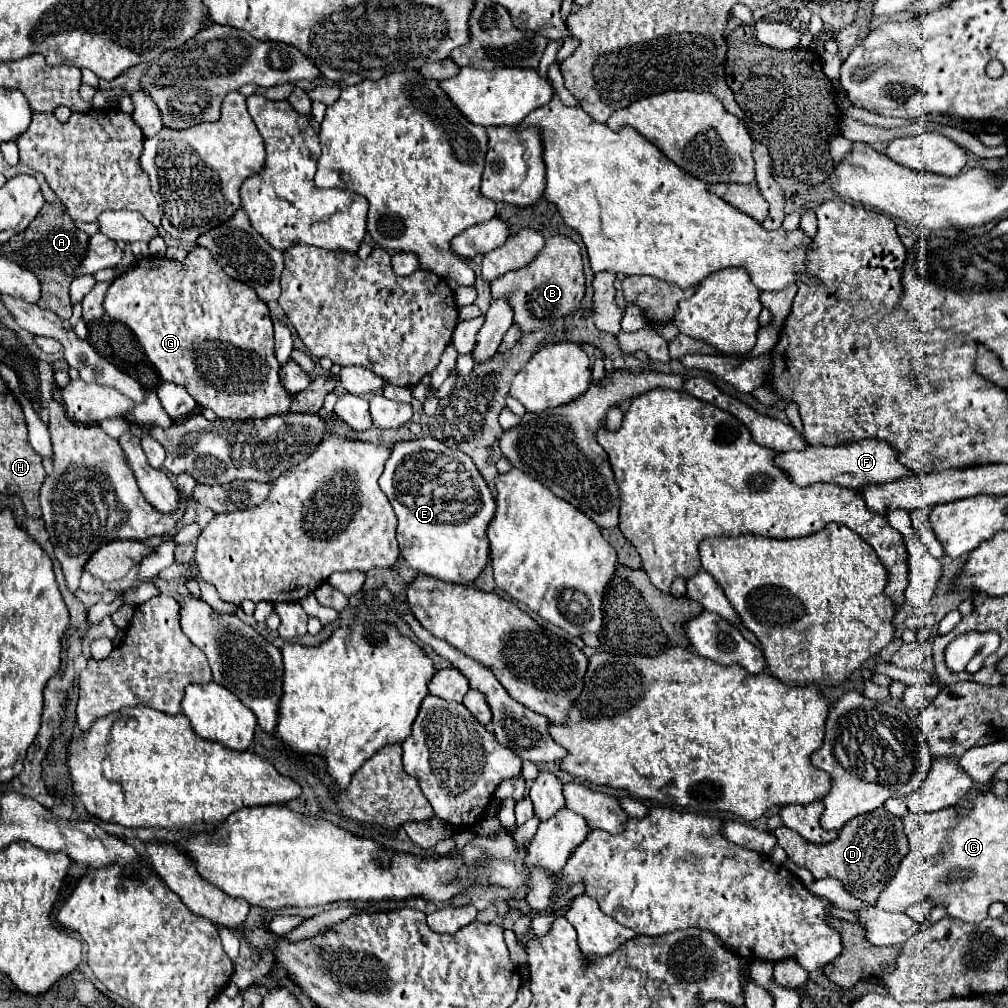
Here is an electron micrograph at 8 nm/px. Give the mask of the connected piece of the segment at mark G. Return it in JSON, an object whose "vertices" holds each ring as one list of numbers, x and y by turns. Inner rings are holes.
{"vertices":[[196,245,184,261,152,255,138,259,130,271,110,283,102,307,112,321,124,323,136,335,164,381,182,385,198,405,210,407,220,419,264,419,290,411,292,397,280,383,268,305,256,297,250,285,228,277,208,249]]}

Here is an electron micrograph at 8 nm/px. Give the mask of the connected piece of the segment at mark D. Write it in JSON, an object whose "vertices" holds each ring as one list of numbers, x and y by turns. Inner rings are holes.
{"vertices":[[884,807,854,817,850,823,844,825,838,839,826,845,814,845,798,837,796,831,788,827,780,827,774,831,780,847,786,851,788,859,796,865,808,869,814,879,834,877,844,883,844,889,866,903,876,903,880,891,890,883,894,877,902,857,906,857,906,835,902,833,900,817,886,813]]}

